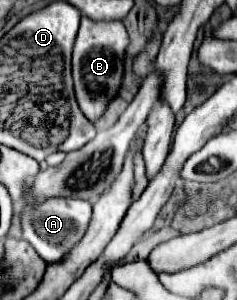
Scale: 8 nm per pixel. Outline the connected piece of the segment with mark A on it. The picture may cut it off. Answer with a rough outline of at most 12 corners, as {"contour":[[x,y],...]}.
{"contour":[[91,204],[21,206],[23,238],[47,264],[81,240]]}

